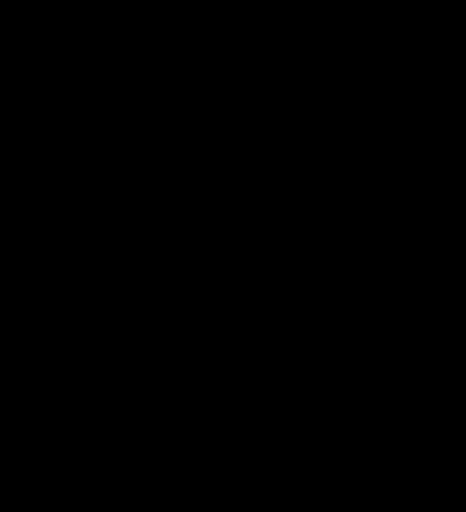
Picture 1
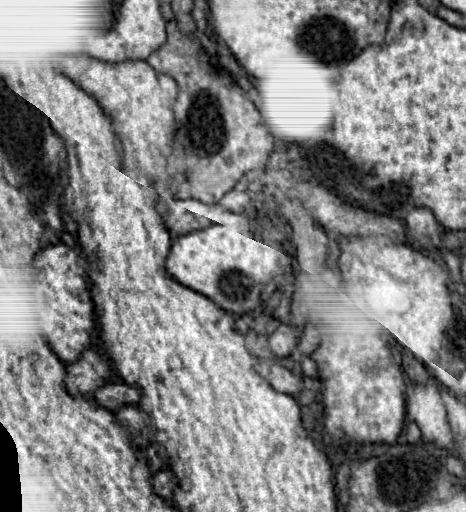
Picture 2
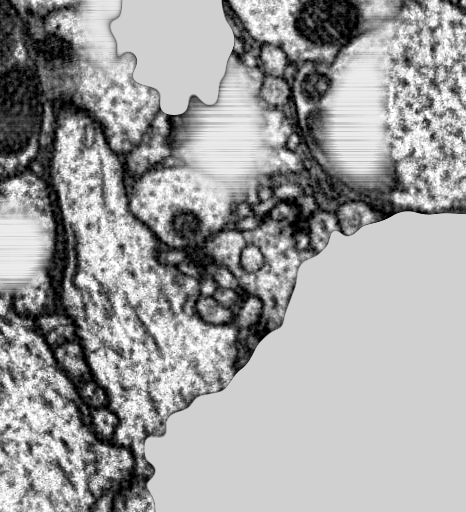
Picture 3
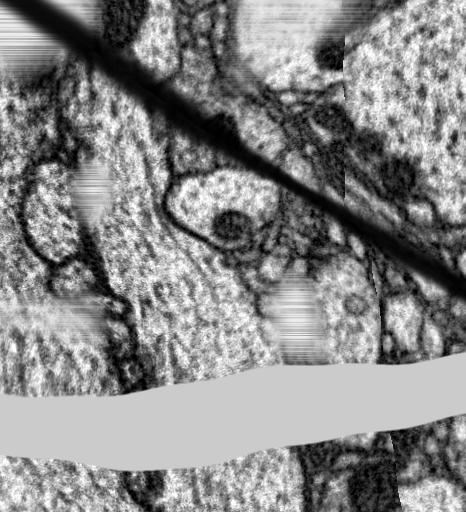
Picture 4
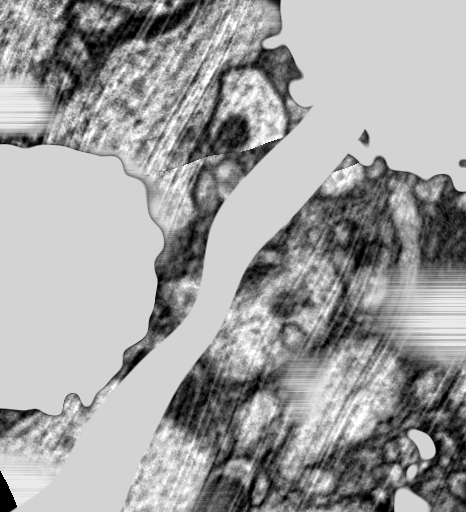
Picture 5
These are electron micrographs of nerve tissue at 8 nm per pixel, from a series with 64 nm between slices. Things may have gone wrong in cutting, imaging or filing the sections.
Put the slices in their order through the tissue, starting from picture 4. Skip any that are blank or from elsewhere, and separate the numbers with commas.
4, 2, 5, 3

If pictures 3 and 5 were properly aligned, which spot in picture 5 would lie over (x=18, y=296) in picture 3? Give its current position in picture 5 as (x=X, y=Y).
(x=88, y=0)

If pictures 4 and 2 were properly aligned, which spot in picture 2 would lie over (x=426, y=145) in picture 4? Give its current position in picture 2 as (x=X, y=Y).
(x=421, y=164)

